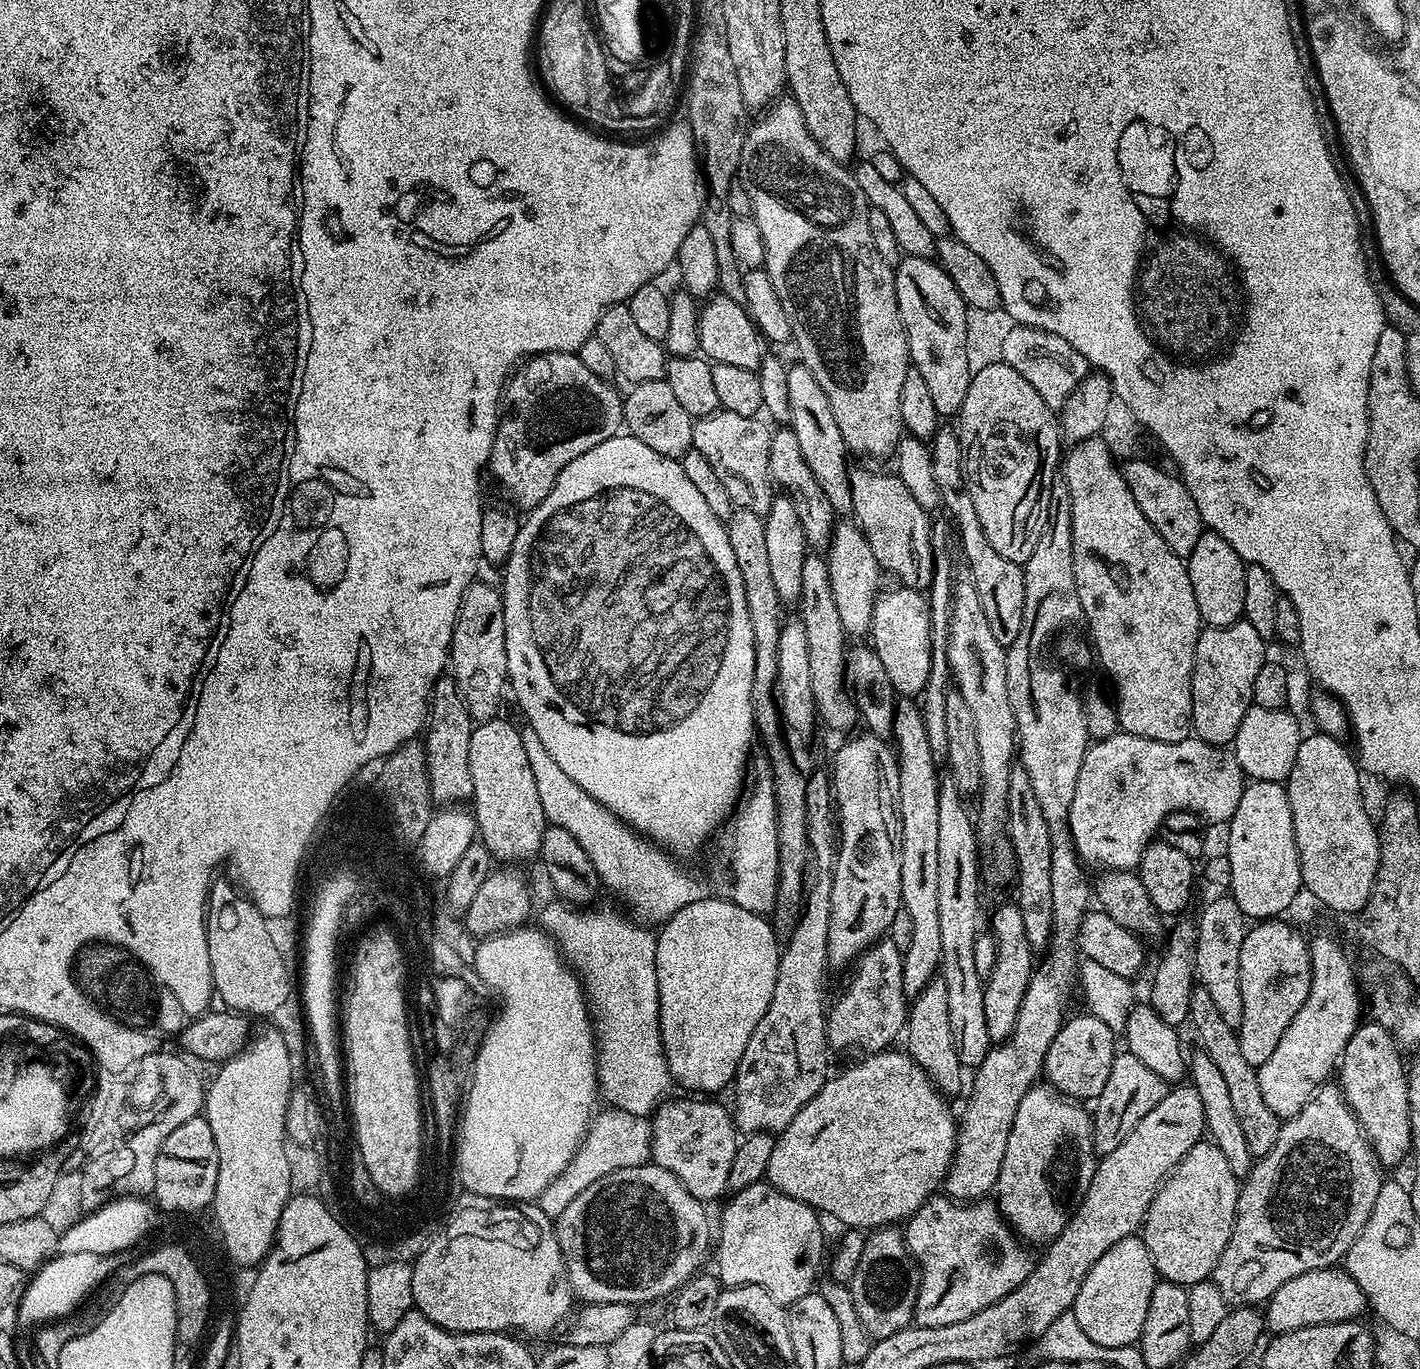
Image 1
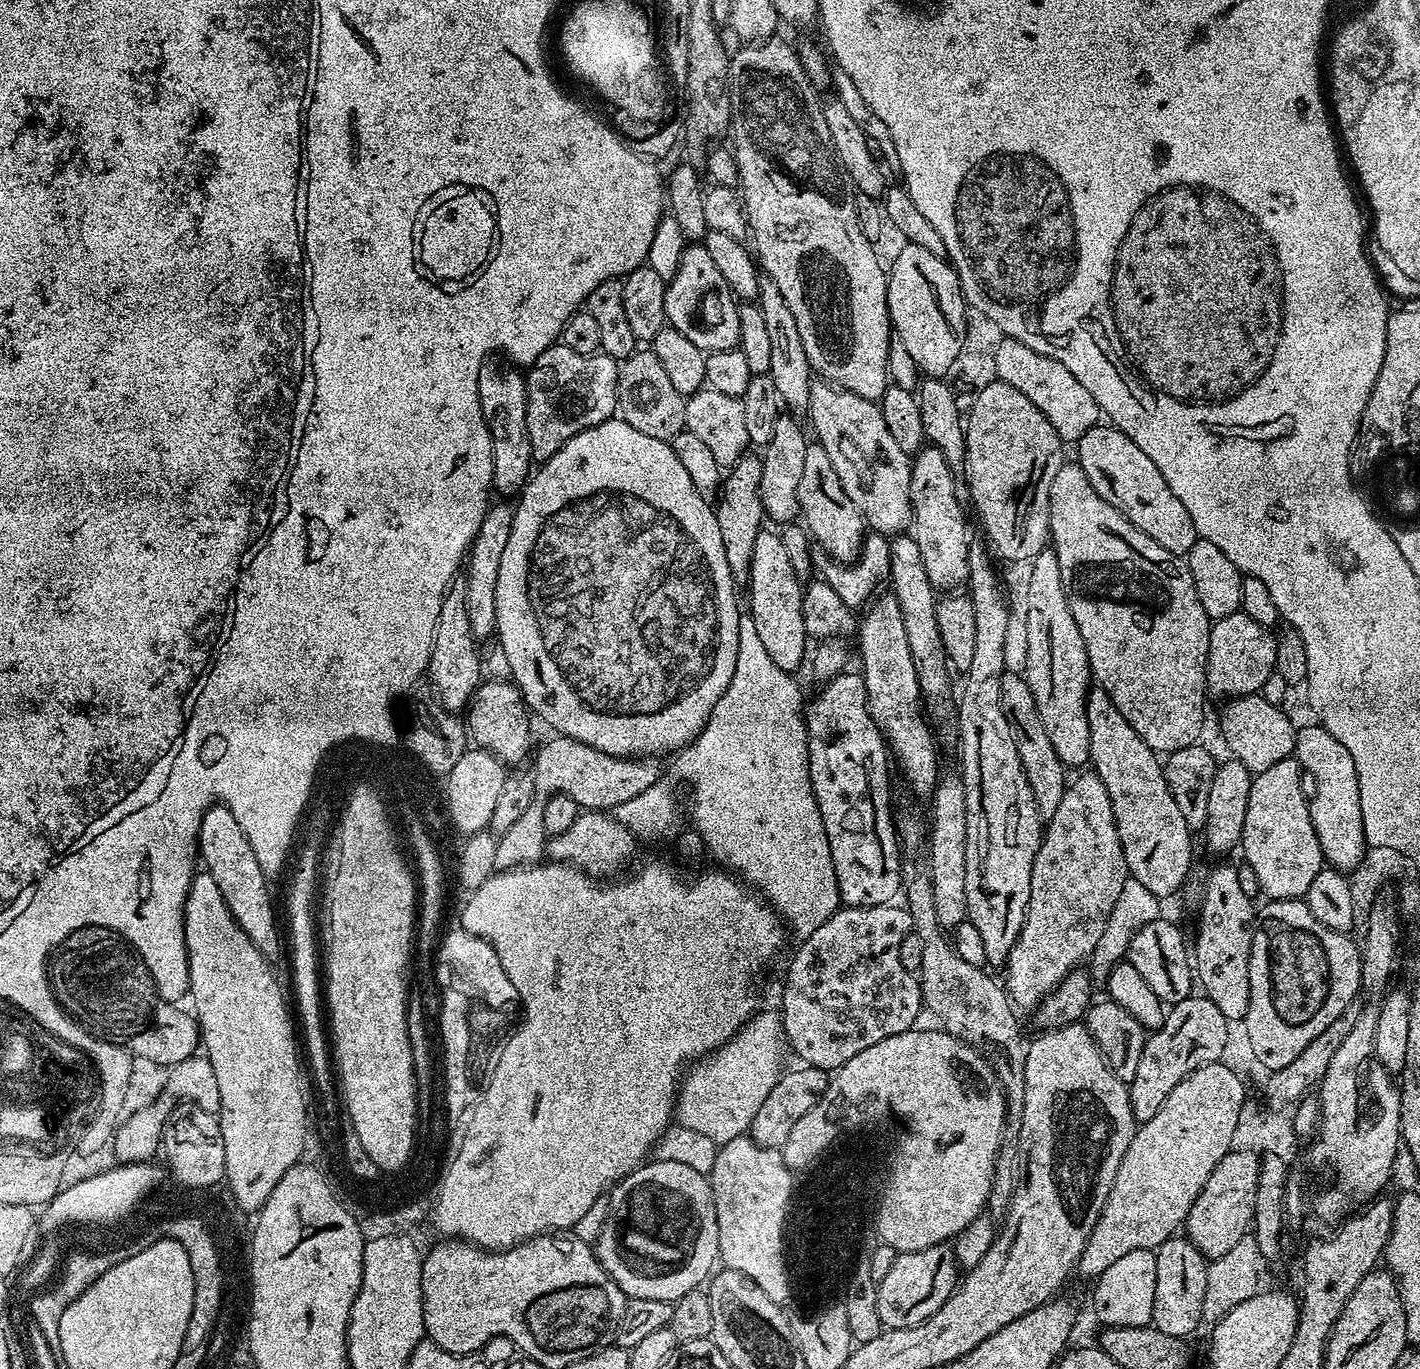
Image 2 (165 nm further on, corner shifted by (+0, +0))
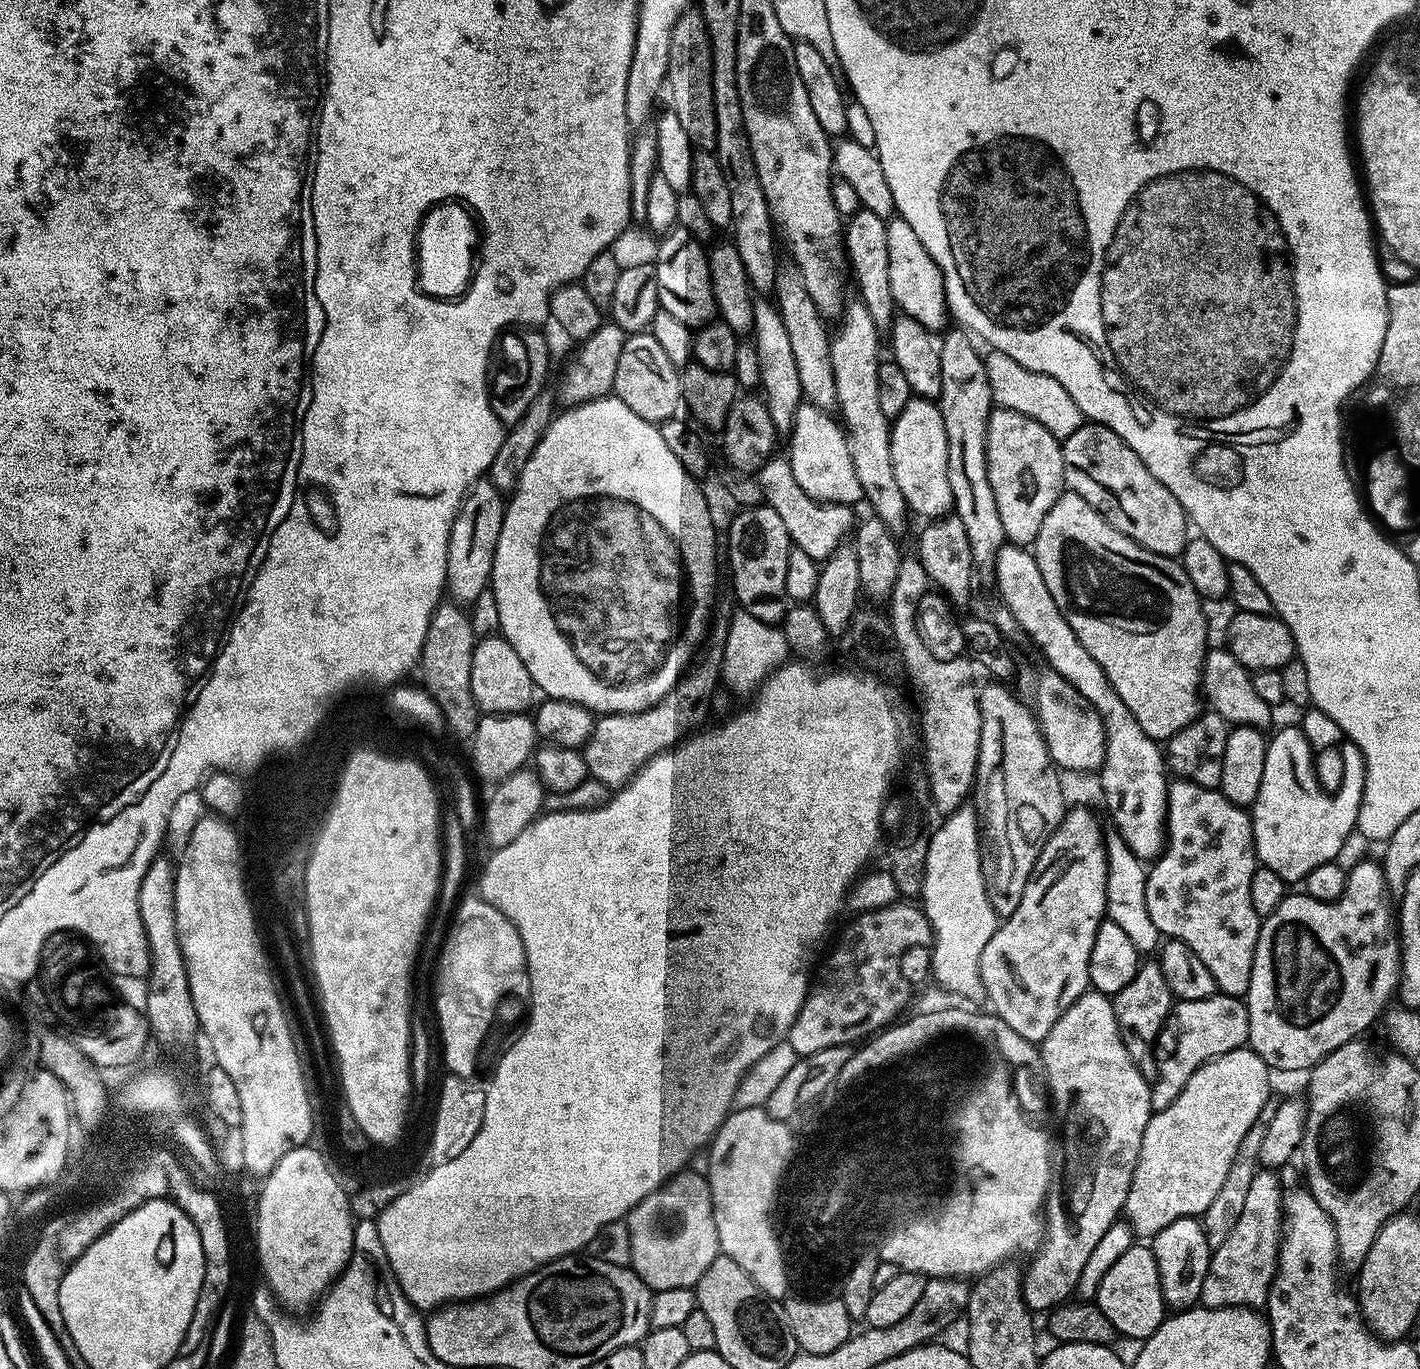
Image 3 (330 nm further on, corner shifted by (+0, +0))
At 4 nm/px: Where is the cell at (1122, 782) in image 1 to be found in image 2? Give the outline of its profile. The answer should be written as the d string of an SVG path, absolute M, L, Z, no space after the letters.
M1084 771L1076 781L1073 779L1067 785L1058 810L1047 817L1046 831L1034 858L1034 870L1030 874L1030 902L1026 910L1026 922L1003 969L1002 983L1008 999L1020 1010L1036 1009L1045 996L1049 996L1059 986L1062 978L1077 971L1083 965L1080 963L1083 960L1085 963L1091 957L1094 946L1098 946L1098 938L1102 938L1102 930L1106 930L1106 918L1110 918L1110 910L1114 910L1114 902L1118 902L1118 893L1130 878L1106 786L1102 786L1102 778L1098 778L1095 772Z

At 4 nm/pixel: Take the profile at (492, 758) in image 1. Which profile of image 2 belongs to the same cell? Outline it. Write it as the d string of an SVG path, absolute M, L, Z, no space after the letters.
M485 679L472 695L466 709L466 727L471 743L475 747L488 749L508 766L520 766L527 756L529 759L528 747L532 744L531 719L533 717L528 705L524 703L524 696L515 683L507 680Z

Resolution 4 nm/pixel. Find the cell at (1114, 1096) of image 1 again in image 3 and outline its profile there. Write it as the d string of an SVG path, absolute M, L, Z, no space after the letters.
M1217 994L1201 1000L1182 1000L1175 1005L1176 1045L1168 1057L1159 1061L1156 1078L1151 1081L1152 1110L1161 1112L1182 1094L1182 1086L1190 1082L1190 1074L1198 1070L1208 1060L1218 1058L1235 1048L1248 1044L1250 1018L1247 1003L1238 996Z

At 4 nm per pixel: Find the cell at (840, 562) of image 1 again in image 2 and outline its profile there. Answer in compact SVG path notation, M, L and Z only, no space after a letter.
M815 442L809 443L806 450L802 478L798 478L798 498L803 523L811 539L823 552L842 564L851 564L857 560L866 535L864 516L850 500L850 494L846 494L846 490L842 488L842 482L838 482L838 474L826 450L822 450L822 446Z

